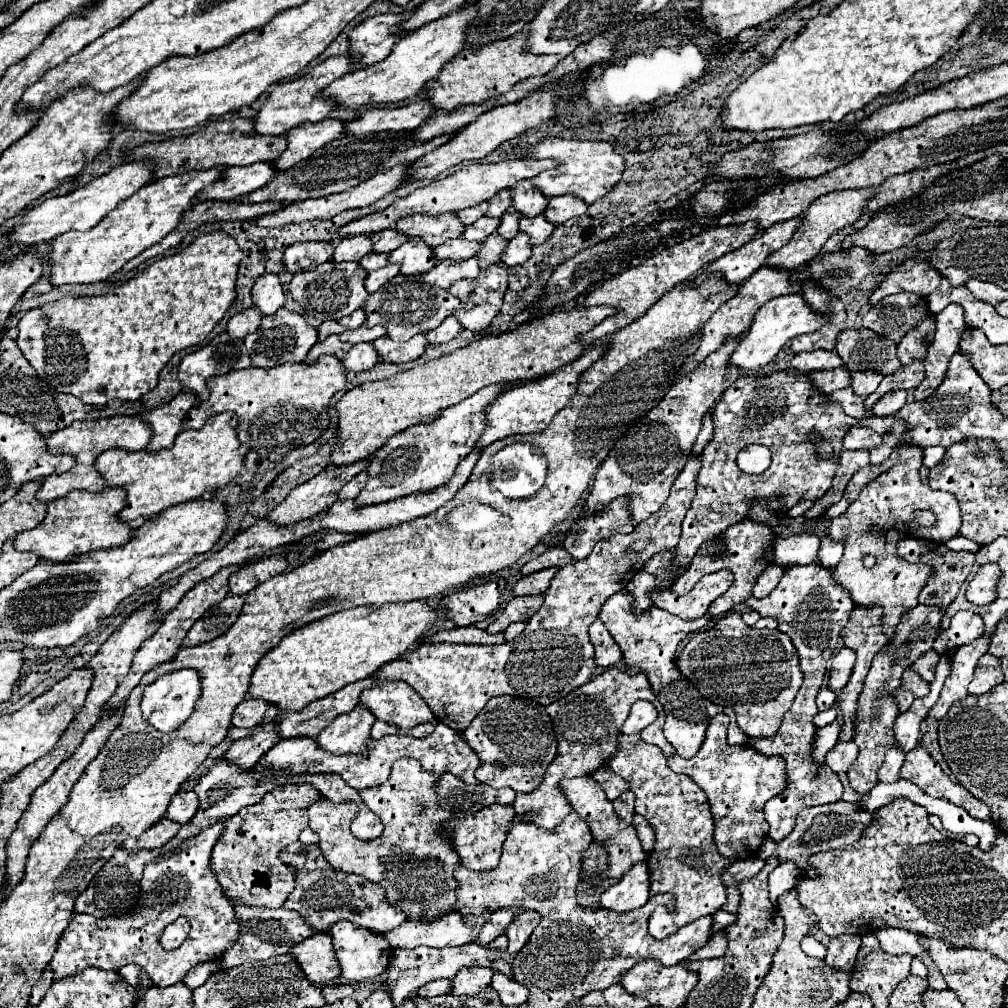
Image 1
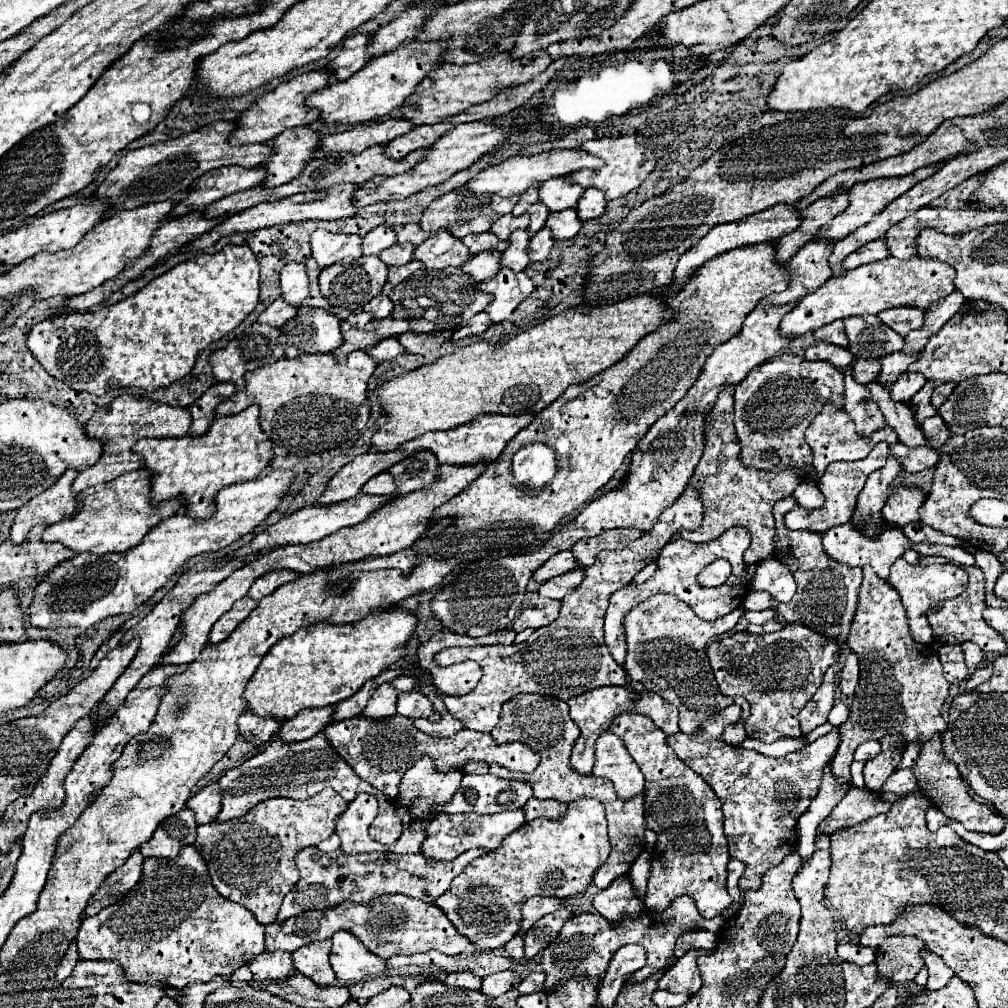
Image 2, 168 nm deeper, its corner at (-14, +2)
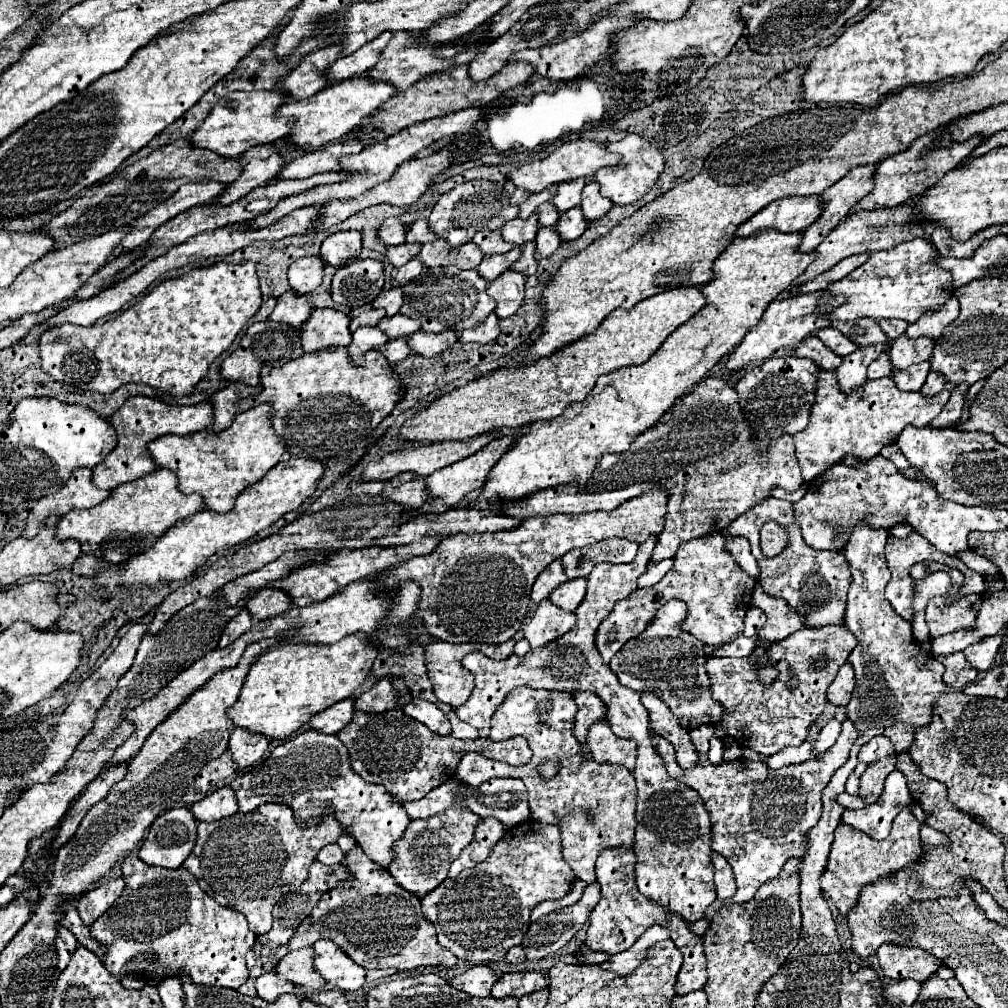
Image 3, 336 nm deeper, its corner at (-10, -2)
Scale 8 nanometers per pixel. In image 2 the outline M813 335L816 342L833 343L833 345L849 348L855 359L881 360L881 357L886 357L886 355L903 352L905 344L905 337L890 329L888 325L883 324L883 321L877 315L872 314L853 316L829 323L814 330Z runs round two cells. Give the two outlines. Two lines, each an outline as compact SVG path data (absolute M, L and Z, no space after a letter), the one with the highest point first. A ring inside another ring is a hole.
M866 314L843 320L849 351L855 359L877 359L903 352L905 337L890 329L877 315Z
M843 320L835 321L834 323L824 325L820 329L816 329L813 331L813 335L816 342L833 343L833 345L849 348L849 340L845 333Z

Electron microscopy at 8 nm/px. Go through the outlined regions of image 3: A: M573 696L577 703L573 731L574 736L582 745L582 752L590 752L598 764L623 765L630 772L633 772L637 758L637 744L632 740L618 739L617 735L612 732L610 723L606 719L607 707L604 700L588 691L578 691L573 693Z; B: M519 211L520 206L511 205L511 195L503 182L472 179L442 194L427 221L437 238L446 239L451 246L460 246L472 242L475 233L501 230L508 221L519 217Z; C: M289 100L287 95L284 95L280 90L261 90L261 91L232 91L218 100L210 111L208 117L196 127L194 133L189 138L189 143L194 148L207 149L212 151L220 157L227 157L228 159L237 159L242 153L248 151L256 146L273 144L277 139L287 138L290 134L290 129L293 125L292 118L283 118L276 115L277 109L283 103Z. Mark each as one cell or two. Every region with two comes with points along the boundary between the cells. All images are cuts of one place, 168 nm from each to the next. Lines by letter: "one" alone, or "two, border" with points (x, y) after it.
A: two, border (605, 719), (594, 723), (587, 730), (585, 745), (589, 751)
B: one
C: one

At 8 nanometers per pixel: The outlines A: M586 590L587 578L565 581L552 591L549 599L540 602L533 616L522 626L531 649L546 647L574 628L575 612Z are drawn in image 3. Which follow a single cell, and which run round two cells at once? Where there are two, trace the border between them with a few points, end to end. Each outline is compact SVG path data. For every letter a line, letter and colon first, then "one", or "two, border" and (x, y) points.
A: two, border (548, 599), (564, 610), (574, 612)

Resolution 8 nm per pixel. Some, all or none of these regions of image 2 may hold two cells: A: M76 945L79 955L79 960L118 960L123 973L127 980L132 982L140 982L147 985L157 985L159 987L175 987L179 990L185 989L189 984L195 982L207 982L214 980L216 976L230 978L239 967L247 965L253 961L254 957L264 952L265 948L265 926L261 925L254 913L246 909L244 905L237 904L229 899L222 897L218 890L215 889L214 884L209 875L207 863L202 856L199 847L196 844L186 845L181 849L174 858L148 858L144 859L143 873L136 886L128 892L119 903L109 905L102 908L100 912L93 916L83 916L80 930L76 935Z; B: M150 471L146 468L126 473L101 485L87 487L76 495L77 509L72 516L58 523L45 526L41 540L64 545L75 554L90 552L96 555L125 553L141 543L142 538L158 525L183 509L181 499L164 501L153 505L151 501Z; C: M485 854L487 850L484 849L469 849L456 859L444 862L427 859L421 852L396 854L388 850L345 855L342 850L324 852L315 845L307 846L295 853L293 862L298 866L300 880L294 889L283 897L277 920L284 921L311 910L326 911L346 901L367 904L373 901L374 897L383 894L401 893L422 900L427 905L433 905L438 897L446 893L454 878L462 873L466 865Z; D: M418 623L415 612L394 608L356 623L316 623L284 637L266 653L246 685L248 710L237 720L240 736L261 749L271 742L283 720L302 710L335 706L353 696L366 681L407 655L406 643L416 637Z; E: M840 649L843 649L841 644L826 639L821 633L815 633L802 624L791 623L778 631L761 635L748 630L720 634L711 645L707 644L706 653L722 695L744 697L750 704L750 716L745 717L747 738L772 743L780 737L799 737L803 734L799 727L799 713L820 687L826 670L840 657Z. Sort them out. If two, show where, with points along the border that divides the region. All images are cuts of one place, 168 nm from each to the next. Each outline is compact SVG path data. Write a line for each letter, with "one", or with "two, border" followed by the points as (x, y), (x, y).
A: one
B: one
C: one
D: two, border (248, 710), (260, 716), (271, 715), (281, 721)
E: one

